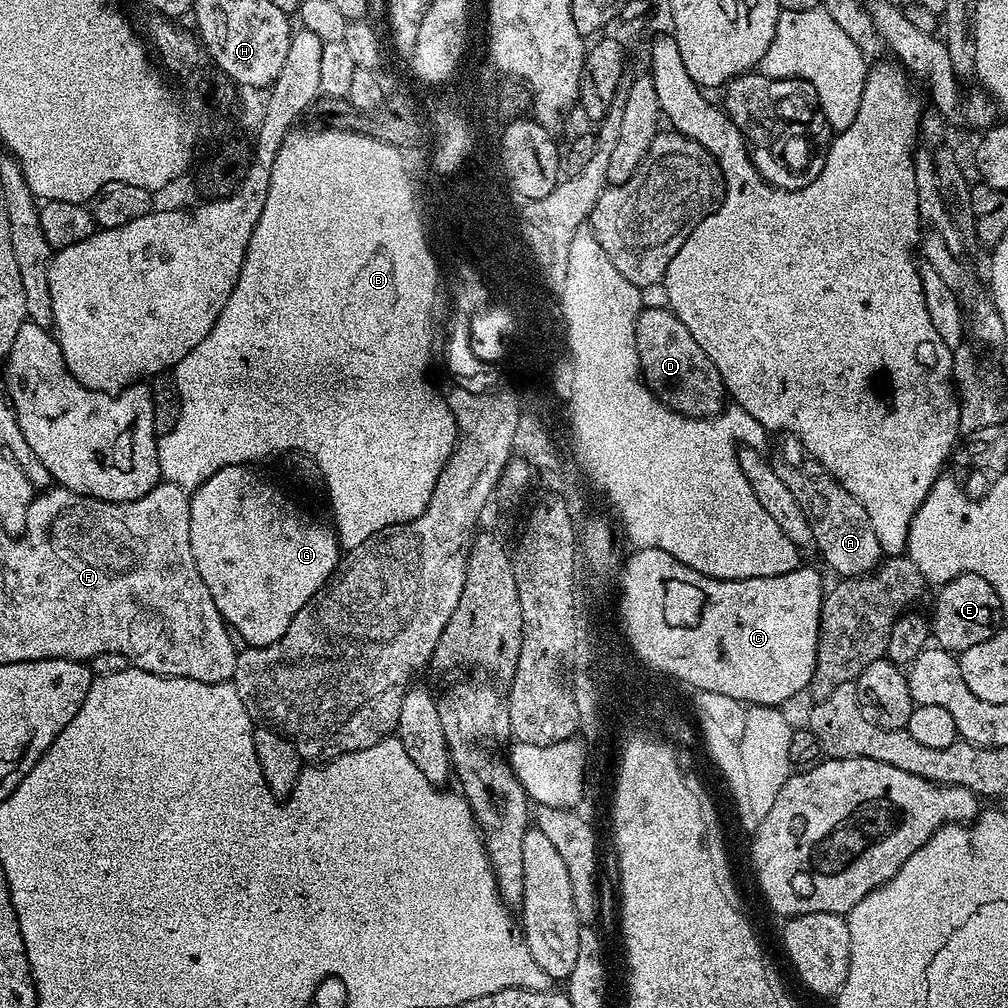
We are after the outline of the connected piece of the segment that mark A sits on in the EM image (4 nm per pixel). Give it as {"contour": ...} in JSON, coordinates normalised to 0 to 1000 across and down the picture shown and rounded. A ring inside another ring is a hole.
{"contour":[[[785,435],[775,437],[778,438],[771,442],[770,449],[767,452],[765,450],[764,459],[773,474],[776,474],[777,481],[788,490],[789,497],[796,504],[800,518],[803,519],[806,527],[806,539],[809,546],[813,547],[814,554],[830,567],[828,569],[830,572],[859,571],[862,567],[866,567],[874,558],[875,549],[871,530],[867,530],[867,522],[863,522],[863,514],[859,510],[859,506],[855,506],[853,499],[799,446],[796,438]]]}

